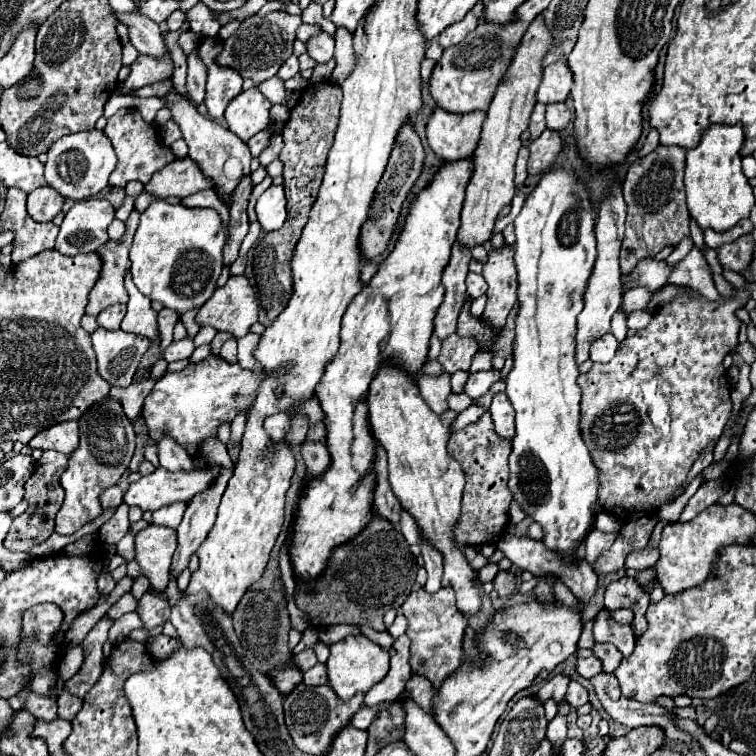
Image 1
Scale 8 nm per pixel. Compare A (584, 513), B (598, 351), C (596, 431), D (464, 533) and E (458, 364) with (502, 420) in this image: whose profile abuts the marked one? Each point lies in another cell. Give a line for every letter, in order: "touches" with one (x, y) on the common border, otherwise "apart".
A: touches (514, 413)
B: apart
C: apart
D: touches (494, 427)
E: apart

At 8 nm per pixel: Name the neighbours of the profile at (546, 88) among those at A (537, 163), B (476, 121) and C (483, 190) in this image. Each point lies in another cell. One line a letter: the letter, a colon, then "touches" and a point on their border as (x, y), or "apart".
A: apart
B: apart
C: touches (539, 84)

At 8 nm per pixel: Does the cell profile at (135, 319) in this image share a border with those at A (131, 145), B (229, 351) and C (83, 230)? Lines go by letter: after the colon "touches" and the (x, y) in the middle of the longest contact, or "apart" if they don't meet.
A: apart
B: apart
C: apart

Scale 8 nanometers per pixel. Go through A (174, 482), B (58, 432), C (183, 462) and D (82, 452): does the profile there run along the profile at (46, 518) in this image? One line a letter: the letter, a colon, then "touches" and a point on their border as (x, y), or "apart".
A: apart
B: touches (56, 450)
C: apart
D: touches (63, 492)

